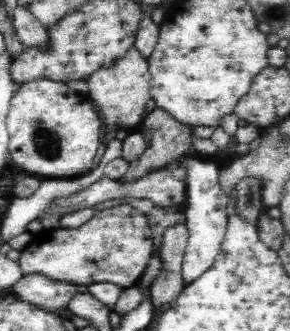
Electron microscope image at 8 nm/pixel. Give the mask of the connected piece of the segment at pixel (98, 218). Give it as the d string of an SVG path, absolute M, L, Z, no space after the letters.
M131 204L114 206L102 212L95 212L88 222L78 228L58 228L42 230L33 235L32 242L21 251L17 261L22 276L27 274L43 274L53 281L64 281L75 285L91 285L99 282L110 282L123 289L136 285L145 270L152 254L152 230L146 215Z

